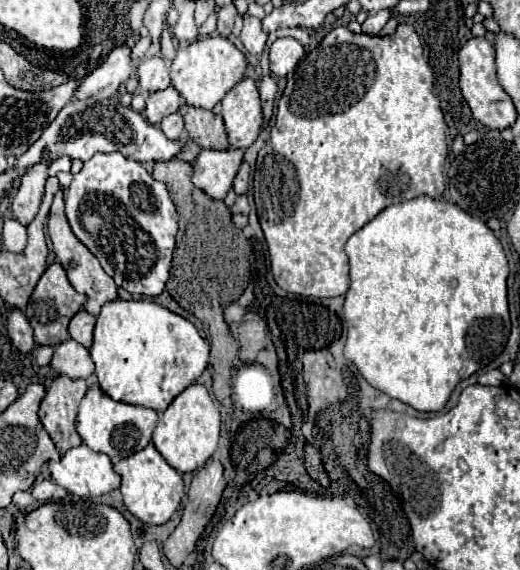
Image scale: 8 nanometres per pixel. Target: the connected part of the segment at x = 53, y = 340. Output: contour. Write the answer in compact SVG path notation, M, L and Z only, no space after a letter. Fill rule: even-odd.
M51 264L45 274L41 276L41 280L37 282L33 294L31 294L31 300L29 300L29 306L25 310L25 316L29 318L29 324L33 326L35 330L35 342L39 346L59 346L61 342L65 342L69 338L69 332L67 332L67 324L69 320L81 310L85 302L85 296L79 294L67 280L65 276L65 270L61 268L61 264Z

